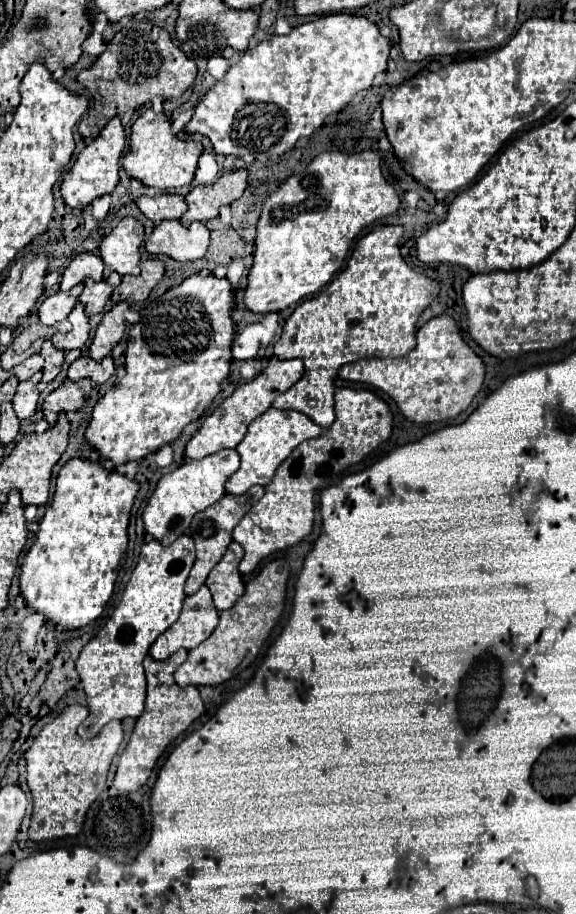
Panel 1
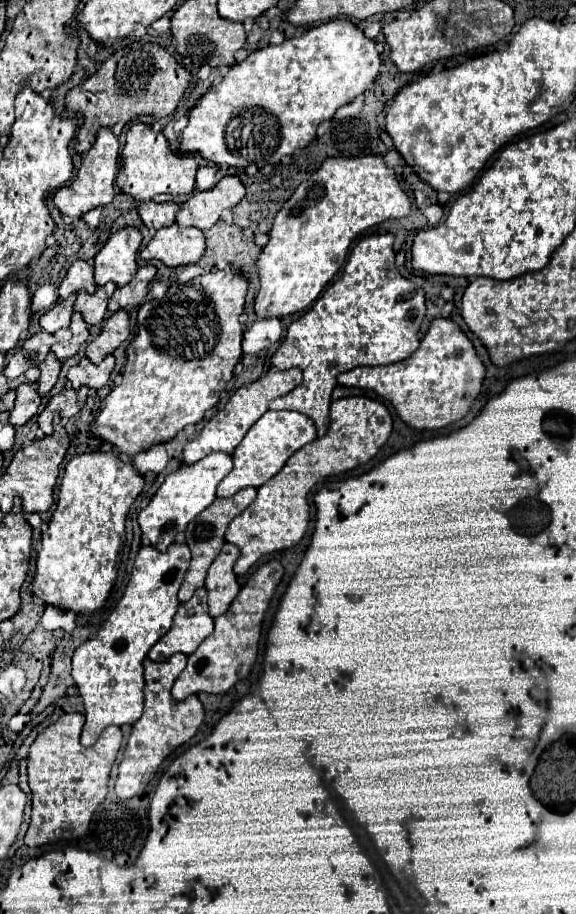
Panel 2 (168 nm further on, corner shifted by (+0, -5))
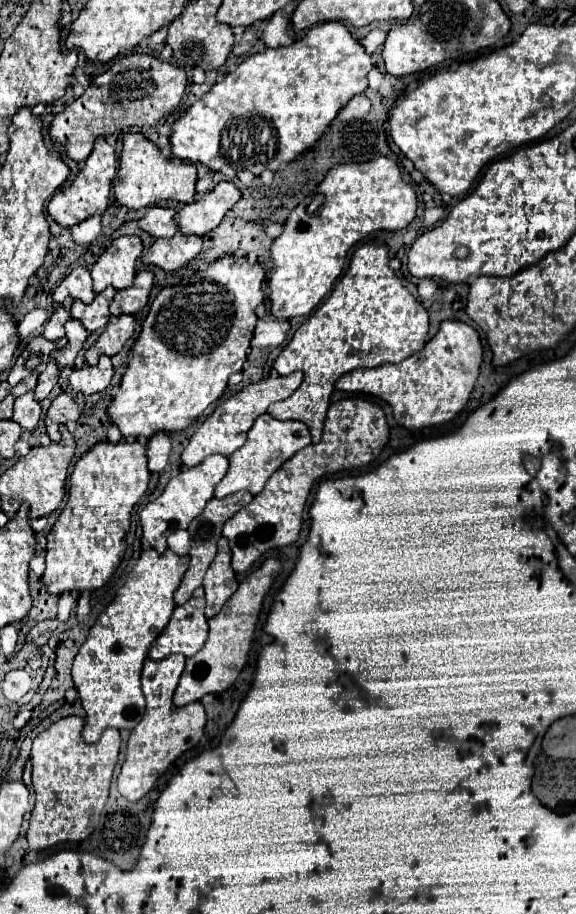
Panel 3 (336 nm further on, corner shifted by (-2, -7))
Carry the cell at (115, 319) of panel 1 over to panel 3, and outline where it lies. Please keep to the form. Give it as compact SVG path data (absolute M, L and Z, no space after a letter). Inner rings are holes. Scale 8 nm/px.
M118 315L118 317L114 317L106 325L106 329L98 337L98 341L86 351L86 361L90 365L96 365L100 355L108 355L108 357L116 355L124 347L124 343L132 337L134 325L136 325L134 315Z

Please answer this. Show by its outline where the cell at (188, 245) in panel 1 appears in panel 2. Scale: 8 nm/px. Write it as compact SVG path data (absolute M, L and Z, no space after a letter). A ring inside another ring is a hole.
M176 223L172 227L156 231L154 239L140 251L144 261L158 259L168 267L196 263L206 249L206 241L200 229L188 227L180 229Z

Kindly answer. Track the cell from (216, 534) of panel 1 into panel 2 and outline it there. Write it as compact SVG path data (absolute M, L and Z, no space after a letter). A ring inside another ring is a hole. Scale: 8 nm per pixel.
M244 487L242 491L238 491L236 495L228 497L228 499L216 499L206 511L202 511L202 515L198 515L198 519L192 519L190 525L186 527L186 545L190 547L192 551L192 561L190 561L190 567L188 567L188 573L184 577L184 583L178 591L178 599L184 603L192 597L192 593L200 587L204 587L204 579L206 579L206 573L212 565L212 561L216 559L216 555L220 553L222 545L226 543L224 539L224 531L228 527L228 523L240 515L252 501L256 499L256 489L254 487Z

